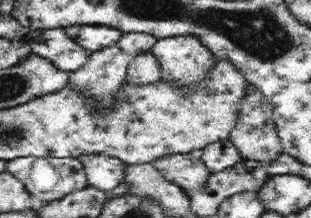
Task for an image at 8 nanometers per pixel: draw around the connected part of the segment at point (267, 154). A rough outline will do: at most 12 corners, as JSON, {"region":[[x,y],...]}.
{"region":[[245,84],[229,139],[244,159],[282,150],[270,100]]}

